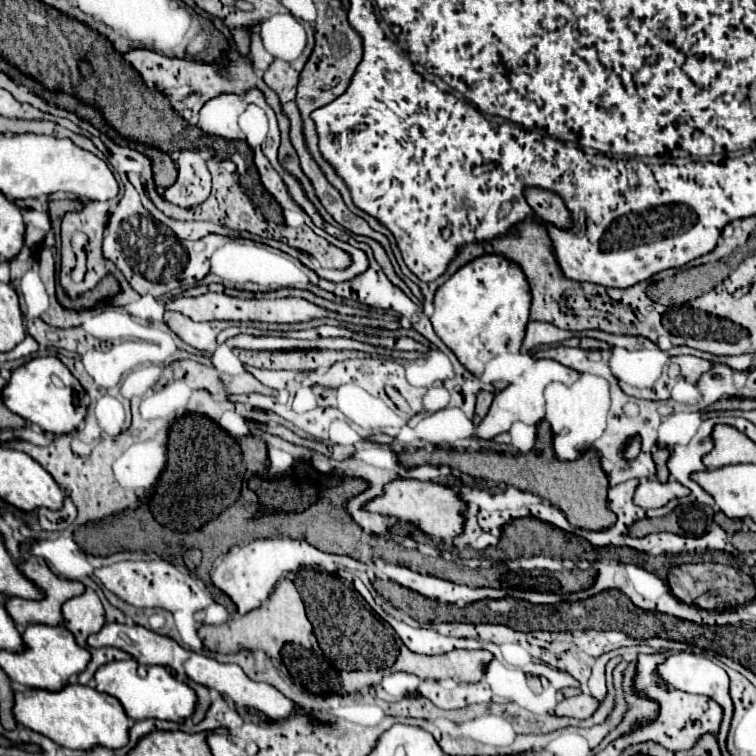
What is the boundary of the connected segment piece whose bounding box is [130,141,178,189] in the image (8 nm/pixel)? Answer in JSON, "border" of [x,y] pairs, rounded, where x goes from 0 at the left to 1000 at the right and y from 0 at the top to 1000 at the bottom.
{"border":[[[172,187],[172,194],[180,197],[180,200],[185,200],[185,202],[190,202],[190,205],[196,205],[196,208],[201,210],[201,216],[204,216],[204,218],[201,218],[204,239],[206,239],[209,247],[222,250],[222,247],[230,242],[235,226],[233,226],[233,218],[228,216],[228,210],[225,210],[220,202],[204,197],[204,194],[196,194],[196,192],[188,192],[188,189],[180,189],[180,187]]]}

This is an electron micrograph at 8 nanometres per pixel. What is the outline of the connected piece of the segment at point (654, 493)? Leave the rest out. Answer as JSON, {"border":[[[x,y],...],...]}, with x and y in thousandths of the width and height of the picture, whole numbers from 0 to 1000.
{"border":[[[886,631],[884,639],[873,639],[870,634],[847,634],[847,642],[839,655],[839,665],[860,673],[860,671],[878,671],[884,663],[894,657],[910,657],[913,647]]]}

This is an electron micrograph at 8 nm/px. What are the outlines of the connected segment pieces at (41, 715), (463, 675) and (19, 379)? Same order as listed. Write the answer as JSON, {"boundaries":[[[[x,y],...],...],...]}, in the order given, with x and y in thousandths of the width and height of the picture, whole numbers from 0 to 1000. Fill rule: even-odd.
{"boundaries":[[[[95,903],[87,911],[69,917],[56,911],[42,914],[21,914],[19,919],[19,946],[21,954],[32,962],[61,972],[63,978],[74,980],[90,991],[124,991],[124,988],[143,988],[143,991],[161,991],[169,985],[172,975],[169,967],[175,962],[175,951],[167,946],[161,930],[140,917],[132,917],[116,906]]],[[[603,858],[585,866],[558,866],[558,885],[548,888],[548,893],[558,898],[608,898],[616,903],[630,903],[643,888],[643,880],[648,877],[653,866],[646,861],[616,861]]],[[[48,472],[21,491],[3,517],[8,538],[63,573],[93,573],[114,549],[111,515],[77,472]]]]}

